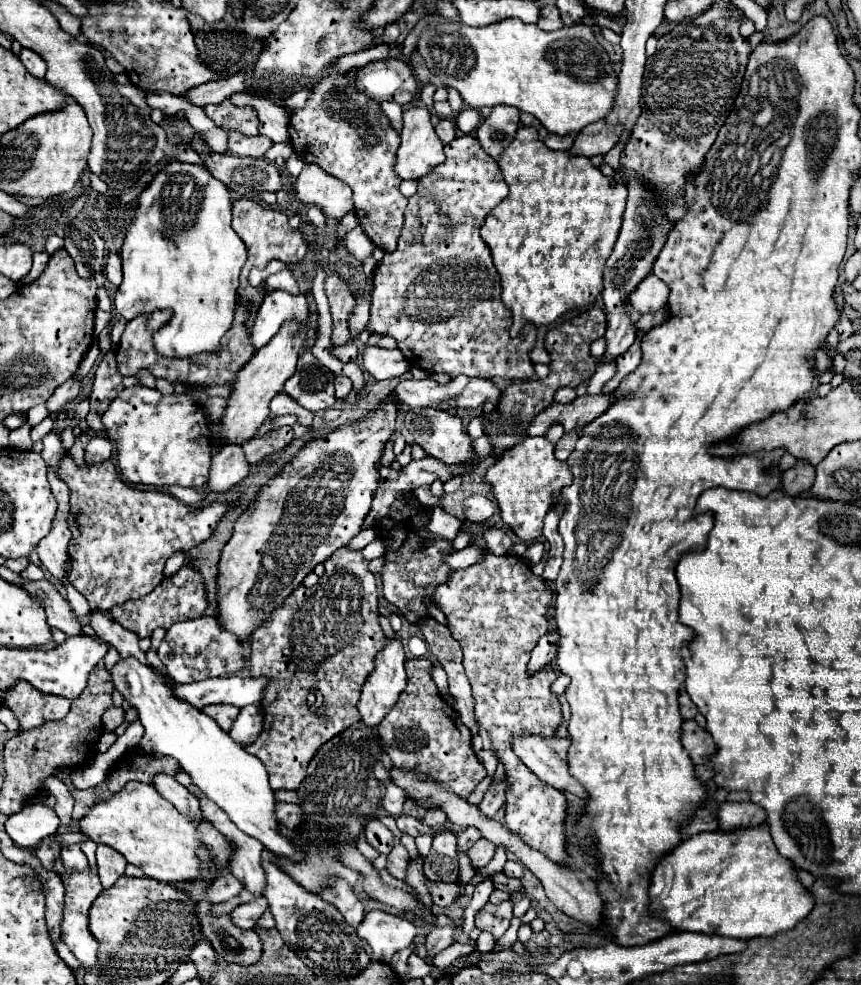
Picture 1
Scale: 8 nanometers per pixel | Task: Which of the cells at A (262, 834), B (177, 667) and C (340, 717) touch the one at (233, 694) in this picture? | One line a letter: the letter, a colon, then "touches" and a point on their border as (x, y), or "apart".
A: touches (186, 700)
B: touches (200, 680)
C: touches (262, 687)

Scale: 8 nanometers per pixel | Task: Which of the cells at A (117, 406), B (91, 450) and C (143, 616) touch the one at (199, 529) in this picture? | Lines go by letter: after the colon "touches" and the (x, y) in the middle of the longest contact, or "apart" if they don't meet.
A: touches (120, 475)
B: touches (97, 463)
C: touches (138, 597)

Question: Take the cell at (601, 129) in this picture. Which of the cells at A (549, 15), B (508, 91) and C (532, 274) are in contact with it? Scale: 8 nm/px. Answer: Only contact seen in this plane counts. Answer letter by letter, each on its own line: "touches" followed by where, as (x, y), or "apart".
A: apart
B: touches (589, 123)
C: touches (577, 155)

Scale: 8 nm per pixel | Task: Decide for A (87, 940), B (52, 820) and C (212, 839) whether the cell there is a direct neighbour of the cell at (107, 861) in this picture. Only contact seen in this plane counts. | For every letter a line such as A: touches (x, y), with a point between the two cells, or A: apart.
A: touches (99, 879)
B: apart
C: touches (115, 850)

